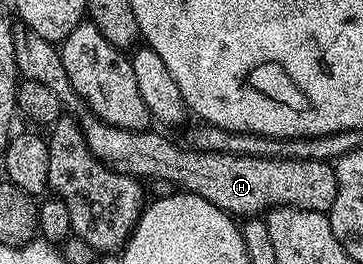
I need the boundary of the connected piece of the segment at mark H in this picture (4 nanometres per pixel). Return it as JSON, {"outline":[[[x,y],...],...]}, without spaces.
{"outline":[[[20,28],[16,36],[16,73],[25,82],[37,82],[50,88],[54,96],[58,96],[61,107],[78,123],[82,136],[90,148],[92,155],[104,166],[109,166],[119,174],[129,174],[131,178],[145,180],[172,180],[177,188],[189,194],[202,196],[202,200],[210,200],[219,210],[225,210],[233,216],[260,216],[278,206],[293,206],[303,210],[319,210],[326,212],[334,204],[334,196],[338,196],[338,180],[336,168],[331,161],[294,160],[293,158],[255,158],[254,156],[234,156],[223,154],[221,150],[197,150],[182,147],[155,134],[155,129],[127,130],[118,128],[97,116],[91,108],[78,96],[74,84],[70,84],[70,76],[66,76],[66,67],[62,65],[62,56],[53,43],[47,42],[30,29]]]}

